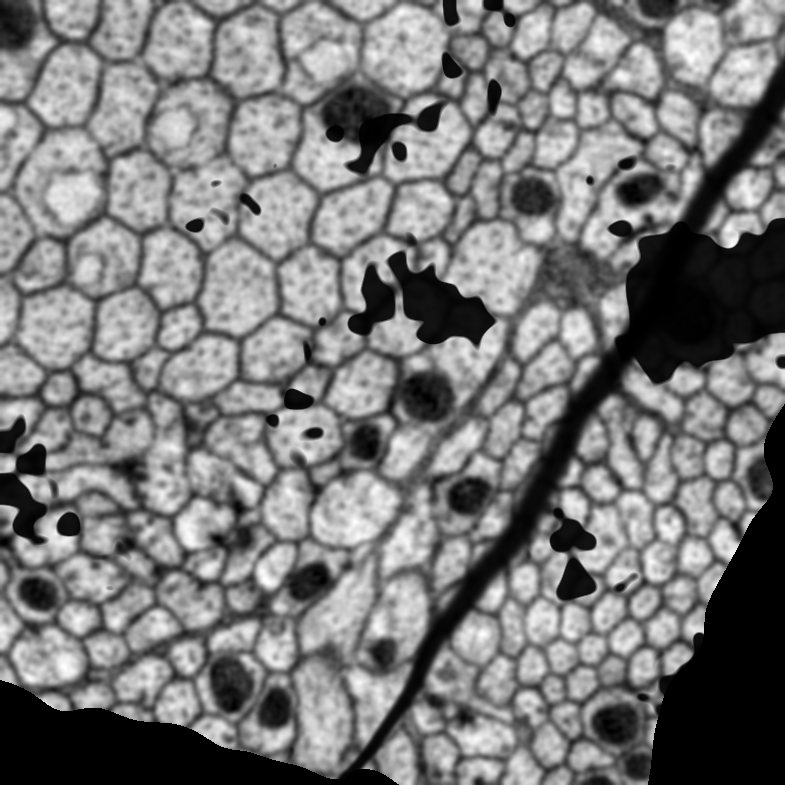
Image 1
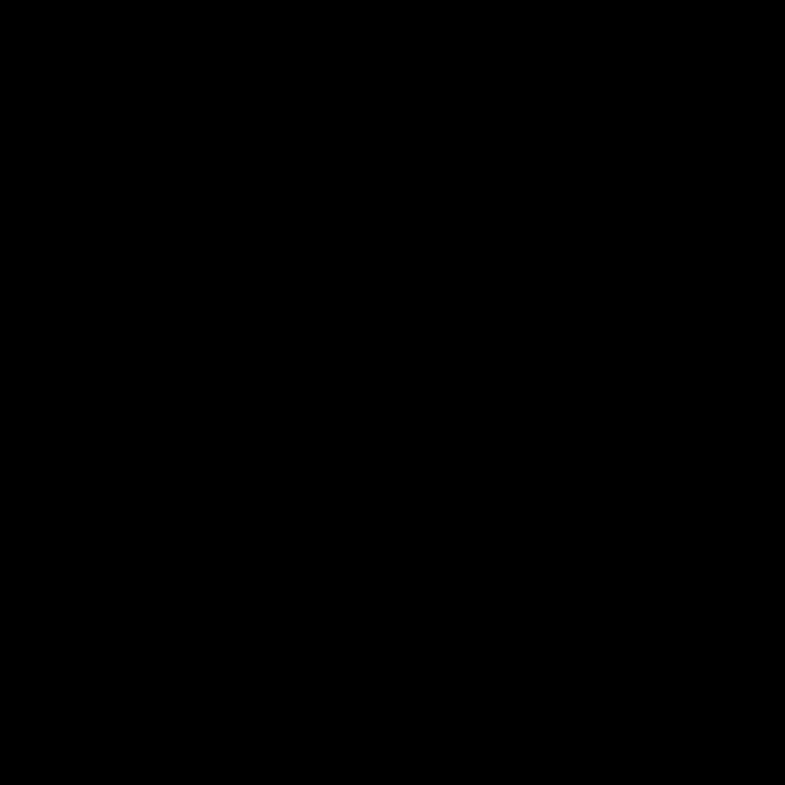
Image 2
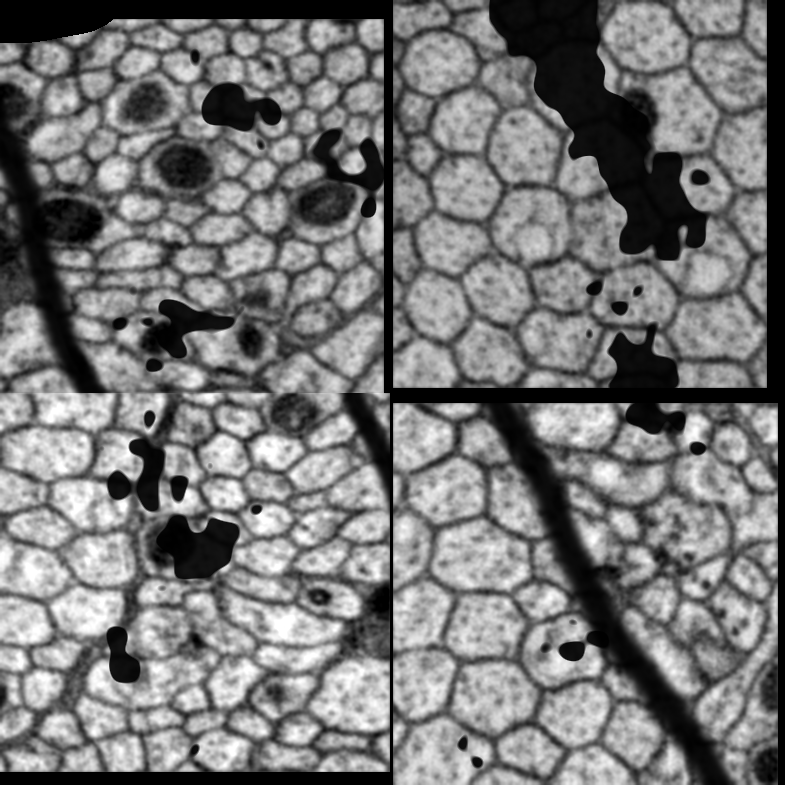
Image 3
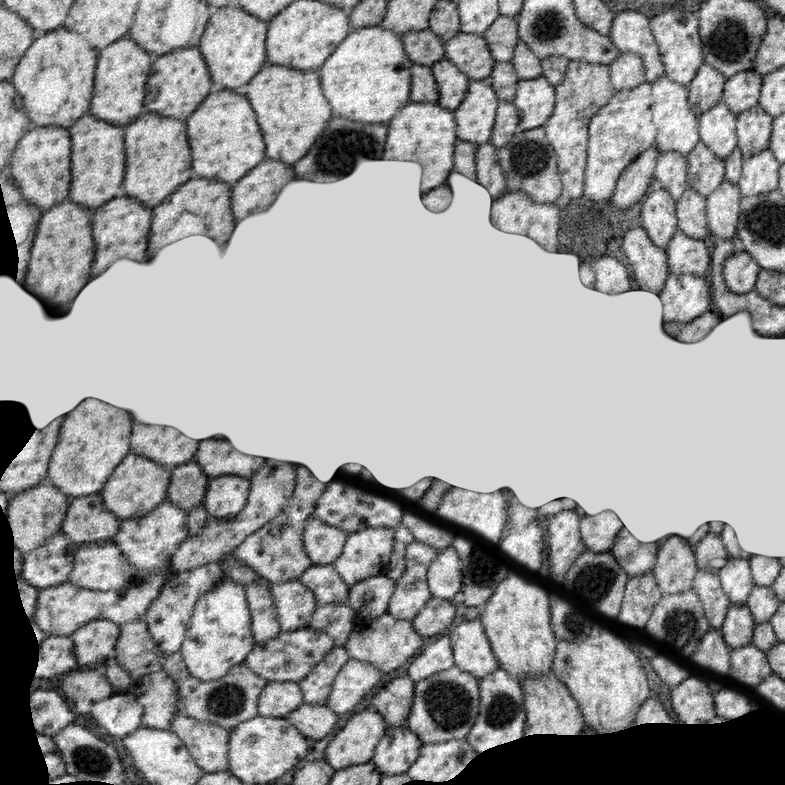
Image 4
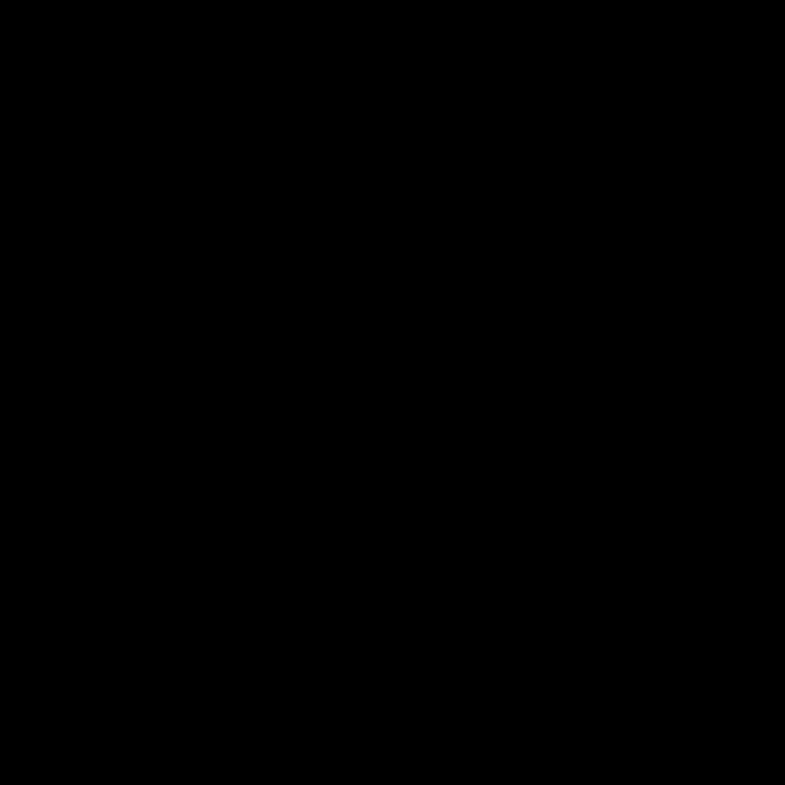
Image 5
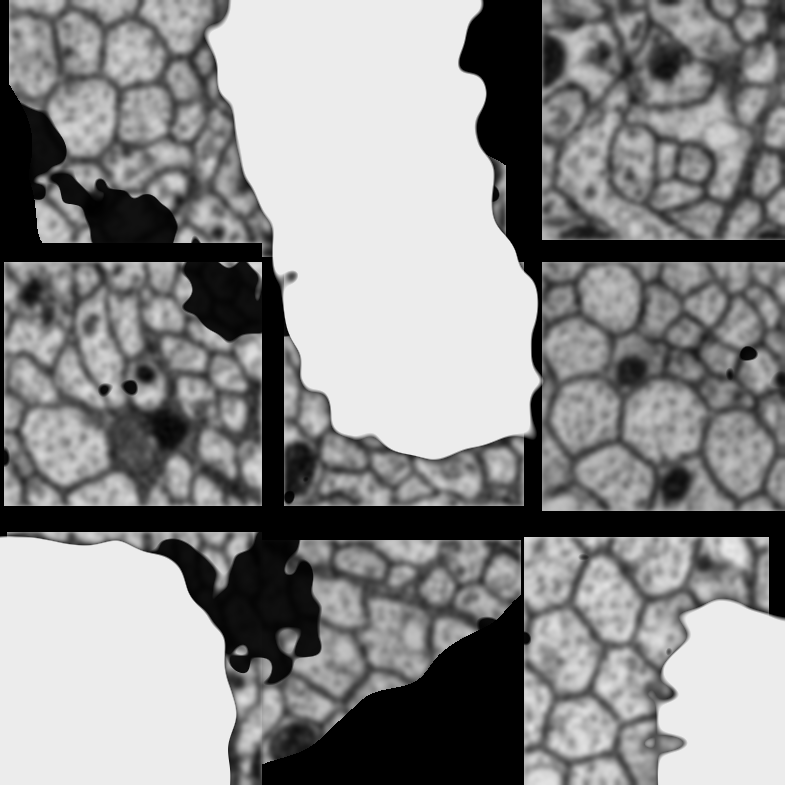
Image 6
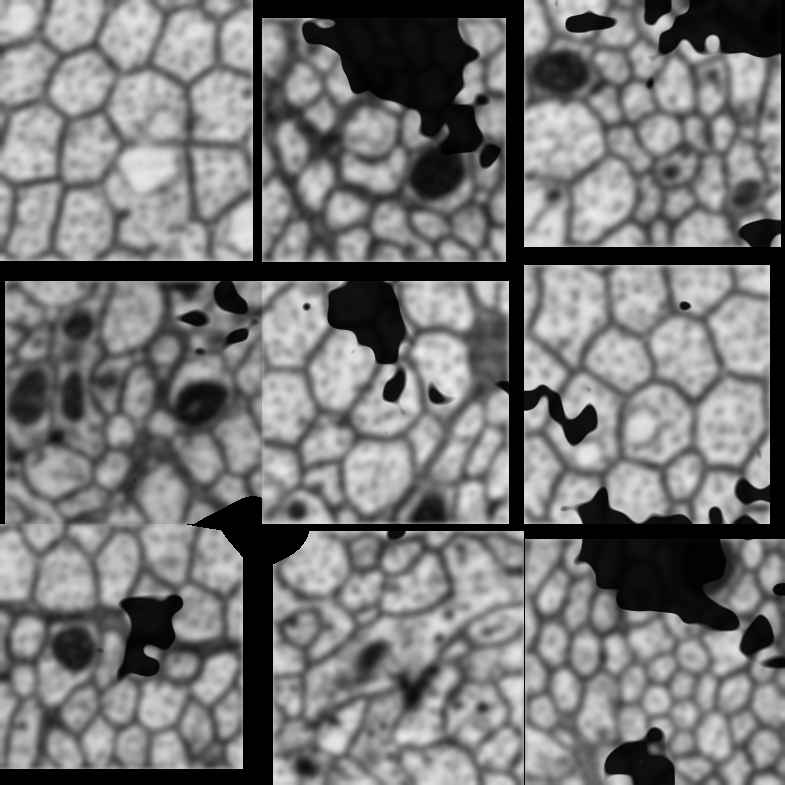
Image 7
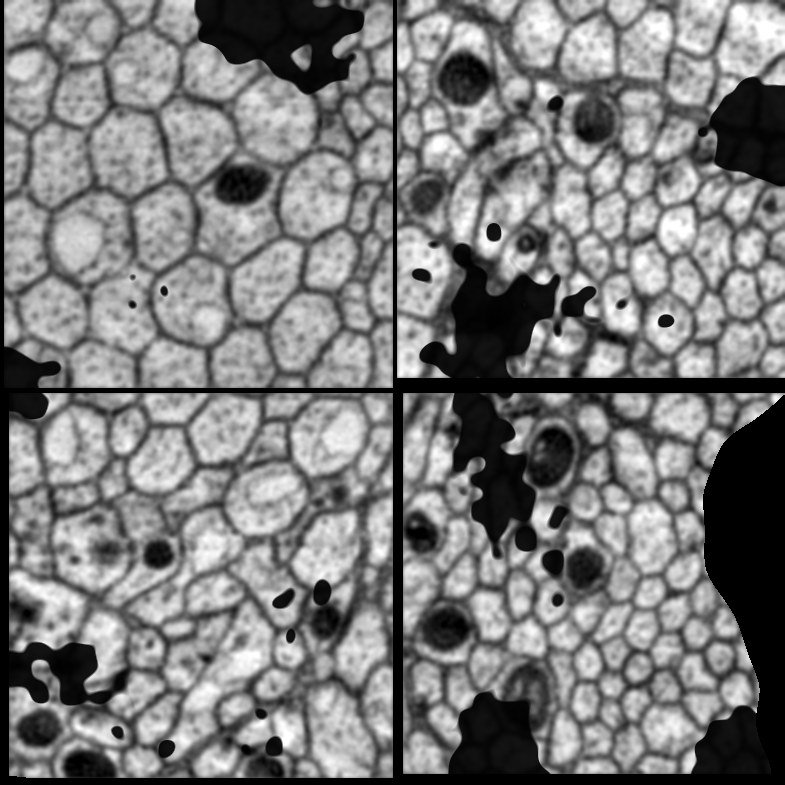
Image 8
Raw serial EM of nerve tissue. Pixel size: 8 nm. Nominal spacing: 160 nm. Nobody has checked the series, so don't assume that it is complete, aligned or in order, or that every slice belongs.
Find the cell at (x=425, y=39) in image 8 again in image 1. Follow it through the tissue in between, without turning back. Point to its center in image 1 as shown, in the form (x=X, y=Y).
(x=573, y=23)

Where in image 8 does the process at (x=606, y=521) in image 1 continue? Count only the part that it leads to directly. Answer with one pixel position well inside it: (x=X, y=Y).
(x=620, y=586)

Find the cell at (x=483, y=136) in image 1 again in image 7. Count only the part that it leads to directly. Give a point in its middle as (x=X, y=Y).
(x=662, y=134)

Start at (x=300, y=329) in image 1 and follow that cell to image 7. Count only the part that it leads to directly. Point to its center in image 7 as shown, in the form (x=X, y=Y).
(x=262, y=463)

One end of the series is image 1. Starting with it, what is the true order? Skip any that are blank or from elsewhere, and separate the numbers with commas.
1, 4, 8, 3, 6, 7

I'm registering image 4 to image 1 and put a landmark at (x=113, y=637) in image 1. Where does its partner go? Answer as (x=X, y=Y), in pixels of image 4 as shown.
(x=314, y=704)

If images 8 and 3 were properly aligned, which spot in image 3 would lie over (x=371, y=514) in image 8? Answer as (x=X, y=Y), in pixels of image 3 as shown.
(x=137, y=382)

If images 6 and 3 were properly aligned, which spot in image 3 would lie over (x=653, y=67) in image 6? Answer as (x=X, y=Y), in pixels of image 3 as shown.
(x=668, y=540)

